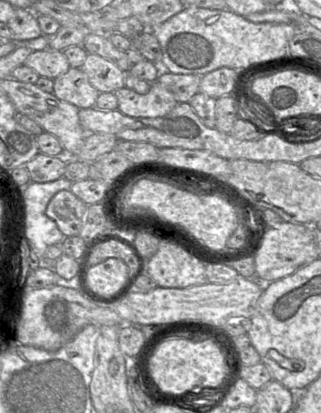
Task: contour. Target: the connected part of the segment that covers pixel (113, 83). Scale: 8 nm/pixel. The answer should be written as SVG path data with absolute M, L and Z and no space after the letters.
M88 53L80 69L85 73L91 85L100 93L114 93L125 87L126 72L99 55Z

